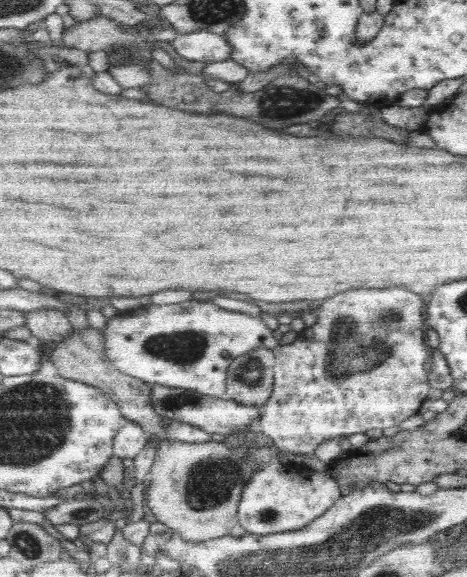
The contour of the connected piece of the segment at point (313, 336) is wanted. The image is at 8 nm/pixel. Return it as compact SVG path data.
M353 289L339 293L337 297L329 297L325 301L317 301L315 305L321 305L321 311L317 311L318 319L312 326L305 327L302 332L297 333L297 339L289 345L276 346L272 351L276 357L274 367L274 386L271 397L264 406L264 415L259 421L259 430L274 441L274 445L282 451L294 453L313 454L315 449L327 441L327 439L340 438L341 436L364 433L369 429L389 429L394 425L405 421L418 413L422 404L427 400L427 393L431 386L428 382L425 362L430 359L430 349L423 339L423 305L427 302L425 297L409 293L405 289Z

